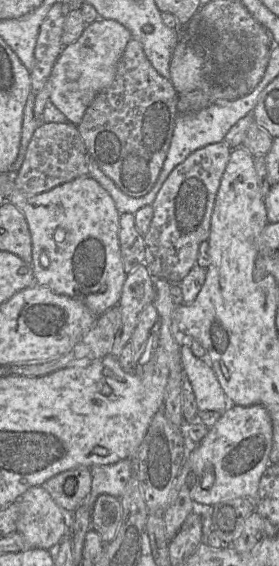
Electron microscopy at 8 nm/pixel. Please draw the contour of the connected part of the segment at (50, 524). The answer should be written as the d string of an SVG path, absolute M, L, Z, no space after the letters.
M42 486L31 487L20 497L16 532L23 536L28 548L51 550L69 533L69 517Z

